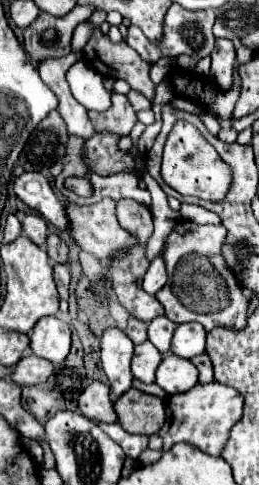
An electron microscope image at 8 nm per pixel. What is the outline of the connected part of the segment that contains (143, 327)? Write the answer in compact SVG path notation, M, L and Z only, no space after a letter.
M129 318L125 334L133 340L133 344L141 344L147 340L147 322L141 322L137 318Z

